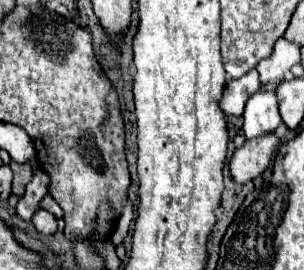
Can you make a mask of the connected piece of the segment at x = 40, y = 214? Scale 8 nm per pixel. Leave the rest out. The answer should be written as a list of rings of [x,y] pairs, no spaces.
[[[38,210],[32,216],[32,224],[40,234],[54,234],[56,232],[56,218],[54,218],[54,214],[50,214],[46,210]]]

